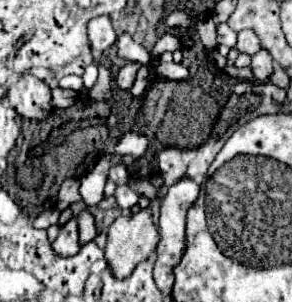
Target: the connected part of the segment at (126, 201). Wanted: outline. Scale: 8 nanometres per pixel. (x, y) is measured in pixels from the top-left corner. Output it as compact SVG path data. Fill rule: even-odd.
M119 185L115 191L115 199L117 199L117 205L121 209L131 209L133 205L137 205L139 195L135 191L131 191L129 185Z

